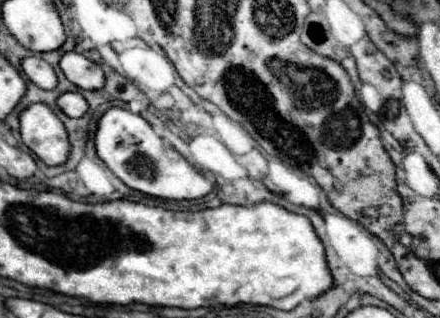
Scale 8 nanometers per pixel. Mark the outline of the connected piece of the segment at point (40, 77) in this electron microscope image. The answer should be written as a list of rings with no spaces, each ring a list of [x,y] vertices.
[[[25,57],[23,61],[23,71],[27,73],[27,77],[41,89],[55,89],[57,87],[57,75],[53,71],[53,67],[39,59],[39,57]]]

